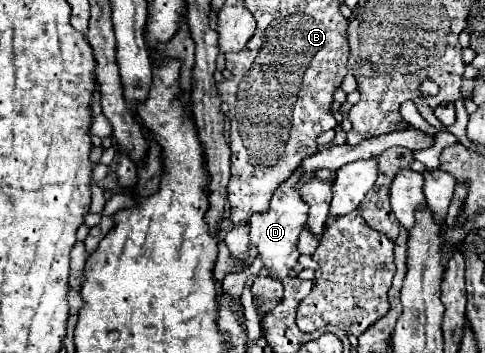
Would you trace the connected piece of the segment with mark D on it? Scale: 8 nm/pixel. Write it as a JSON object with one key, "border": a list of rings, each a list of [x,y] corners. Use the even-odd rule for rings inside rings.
{"border":[[[297,168],[295,174],[291,174],[291,178],[287,178],[287,182],[279,186],[279,190],[275,190],[271,198],[271,206],[263,214],[253,214],[249,222],[251,242],[257,244],[257,252],[263,258],[263,264],[271,270],[271,278],[275,280],[285,280],[289,276],[289,270],[297,264],[297,258],[299,258],[297,238],[303,230],[303,224],[307,222],[307,202],[299,198],[299,192],[295,188],[299,182],[299,174],[301,170]]]}

